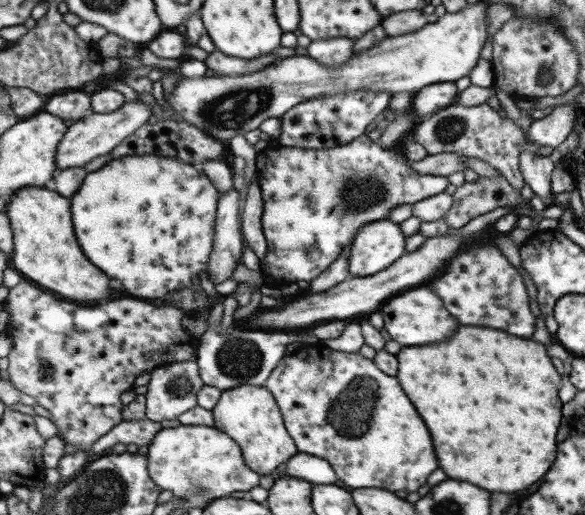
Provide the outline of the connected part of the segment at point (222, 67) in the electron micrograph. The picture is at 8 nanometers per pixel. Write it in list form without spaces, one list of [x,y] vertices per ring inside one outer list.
[[[215,49],[208,53],[203,62],[208,69],[214,71],[216,76],[246,75],[268,65],[276,57],[275,52],[256,59],[242,59],[224,55]]]

